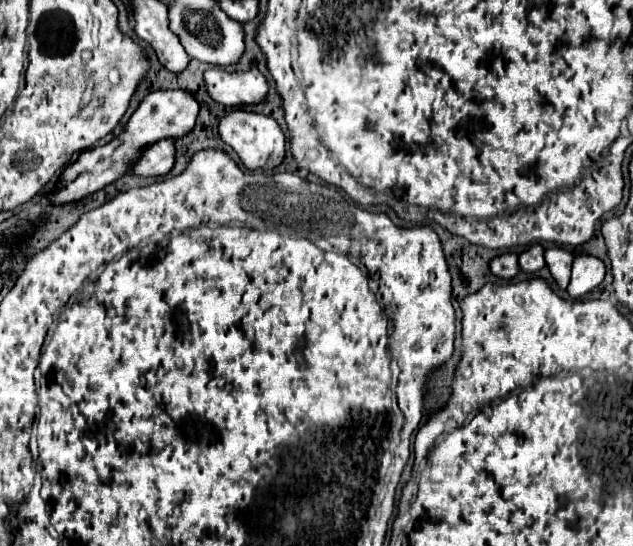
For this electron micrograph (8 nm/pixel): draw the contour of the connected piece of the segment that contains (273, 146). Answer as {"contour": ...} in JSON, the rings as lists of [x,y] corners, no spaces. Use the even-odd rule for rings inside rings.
{"contour":[[[234,110],[220,120],[220,136],[226,144],[234,148],[248,170],[272,170],[284,162],[286,156],[286,138],[278,126],[278,122],[270,116],[262,116],[256,112]]]}

